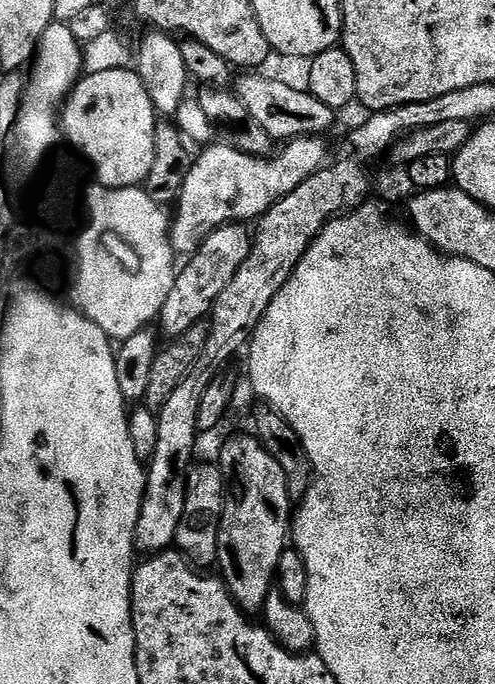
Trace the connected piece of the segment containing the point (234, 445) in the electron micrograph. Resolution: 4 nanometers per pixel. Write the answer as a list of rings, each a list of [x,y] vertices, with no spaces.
[[[255,435],[230,437],[218,464],[228,478],[228,499],[218,530],[218,572],[236,605],[246,614],[259,613],[273,589],[278,558],[290,544],[294,501],[288,496],[282,466],[270,458]]]

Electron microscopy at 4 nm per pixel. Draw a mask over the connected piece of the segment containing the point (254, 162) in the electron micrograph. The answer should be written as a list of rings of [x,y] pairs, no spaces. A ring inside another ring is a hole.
[[[299,136],[296,140],[289,140],[281,150],[273,151],[271,156],[251,156],[242,150],[232,147],[227,142],[213,142],[203,149],[201,156],[193,159],[190,170],[180,187],[180,197],[176,199],[174,211],[176,217],[171,217],[170,231],[166,240],[177,257],[187,258],[198,250],[198,246],[211,234],[213,228],[221,228],[224,224],[244,224],[259,221],[290,190],[294,190],[310,174],[317,172],[329,159],[330,148],[324,145],[323,139],[314,136]]]

